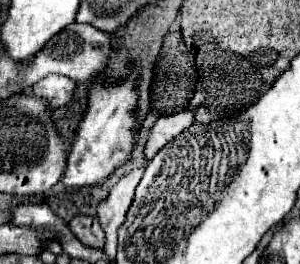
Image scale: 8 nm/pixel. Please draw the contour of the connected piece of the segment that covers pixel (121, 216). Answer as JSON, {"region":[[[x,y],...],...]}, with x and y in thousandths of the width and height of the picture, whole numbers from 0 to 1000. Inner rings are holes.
{"region":[[[477,633],[437,648],[410,678],[397,678],[390,701],[363,723],[363,746],[350,761],[337,761],[323,784],[330,792],[330,845],[350,852],[350,890],[357,890],[363,936],[390,936],[390,867],[417,837],[423,792],[430,792],[443,739],[450,739],[457,686],[470,686],[470,670],[477,670]]]}

